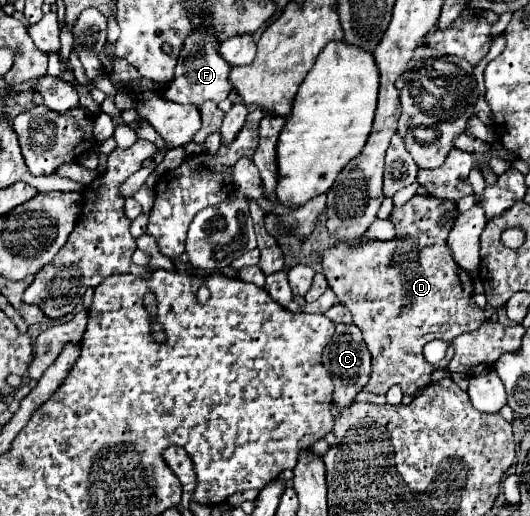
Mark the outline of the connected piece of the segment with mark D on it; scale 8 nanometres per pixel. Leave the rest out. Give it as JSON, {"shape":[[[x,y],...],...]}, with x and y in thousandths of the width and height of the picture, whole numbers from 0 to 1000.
{"shape":[[[785,376],[766,395],[747,399],[732,419],[732,426],[747,442],[747,461],[691,465],[675,473],[642,469],[638,477],[626,477],[611,488],[608,496],[611,535],[623,558],[630,562],[638,585],[664,605],[664,620],[683,640],[687,663],[702,686],[702,721],[691,752],[683,752],[687,760],[728,764],[732,752],[747,744],[758,752],[762,764],[770,767],[781,764],[792,748],[808,748],[811,725],[823,713],[842,713],[857,690],[857,674],[849,671],[842,690],[826,705],[811,705],[796,686],[796,674],[804,671],[804,663],[830,655],[849,667],[860,651],[875,643],[894,643],[913,628],[917,620],[913,605],[898,589],[891,589],[891,574],[894,574],[891,535],[860,512],[853,484],[842,469],[860,422],[838,434],[834,426],[842,415],[860,415],[860,411],[864,411],[864,399],[849,395],[849,388],[819,388],[819,380]]]}

